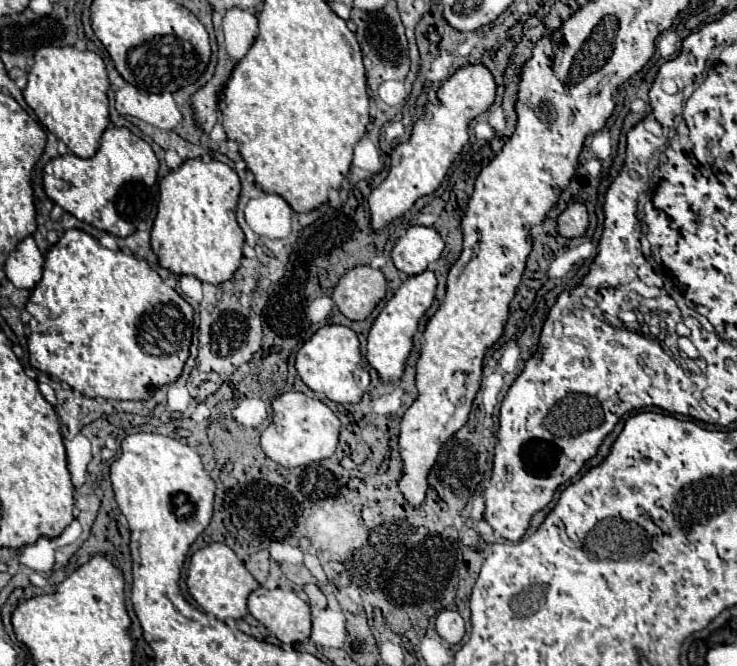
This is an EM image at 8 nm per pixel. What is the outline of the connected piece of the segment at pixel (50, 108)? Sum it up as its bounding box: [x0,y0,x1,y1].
[23,47,109,159]

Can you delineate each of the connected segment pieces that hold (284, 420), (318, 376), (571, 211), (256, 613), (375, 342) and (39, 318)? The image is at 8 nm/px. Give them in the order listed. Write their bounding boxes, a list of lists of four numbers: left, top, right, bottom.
[[261,391,341,467],[295,325,369,405],[557,203,589,237],[249,587,311,643],[367,269,437,381],[27,229,193,401]]

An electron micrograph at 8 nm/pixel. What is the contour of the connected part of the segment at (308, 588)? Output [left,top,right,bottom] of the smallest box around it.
[303,583,327,607]

